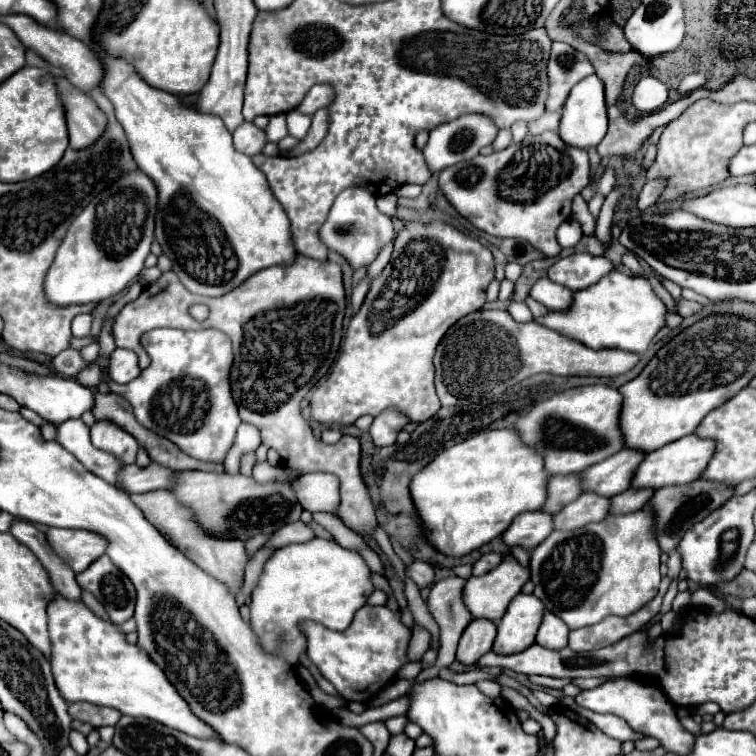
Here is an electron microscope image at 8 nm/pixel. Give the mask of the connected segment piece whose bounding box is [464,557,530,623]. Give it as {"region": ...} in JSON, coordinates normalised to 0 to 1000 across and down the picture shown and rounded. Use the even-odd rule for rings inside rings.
{"region":[[[672,737],[651,753],[651,758],[616,766],[614,800],[624,819],[646,819],[656,824],[698,763],[698,753],[688,750],[680,737]]]}

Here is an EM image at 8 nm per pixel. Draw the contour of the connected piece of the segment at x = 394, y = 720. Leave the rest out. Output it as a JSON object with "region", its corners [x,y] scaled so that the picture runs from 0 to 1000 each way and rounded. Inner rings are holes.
{"region":[[[525,947],[512,951],[508,956],[517,972],[524,972],[534,967],[534,962],[541,954],[537,947]]]}

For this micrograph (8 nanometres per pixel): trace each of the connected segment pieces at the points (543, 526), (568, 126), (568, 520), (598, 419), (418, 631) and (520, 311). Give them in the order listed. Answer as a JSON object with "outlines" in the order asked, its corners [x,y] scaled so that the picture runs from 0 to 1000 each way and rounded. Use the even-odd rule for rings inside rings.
{"outlines":[[[[698,676],[677,689],[677,694],[664,705],[664,716],[672,724],[690,724],[696,729],[704,729],[728,705],[730,705],[730,681]]],[[[780,99],[772,107],[762,110],[762,115],[754,120],[743,144],[738,179],[754,194],[780,197],[796,187],[796,181],[802,179],[802,165],[804,160],[802,160],[802,139],[799,139],[799,112],[788,99]]],[[[770,652],[733,681],[733,702],[759,702],[804,681],[804,660],[788,652]]],[[[804,509],[749,515],[704,536],[677,565],[685,570],[693,589],[720,604],[720,620],[728,628],[770,626],[780,615],[799,610],[825,591],[817,567],[820,533],[820,520]]],[[[550,827],[545,832],[545,845],[542,845],[542,856],[540,856],[542,874],[556,874],[566,856],[569,856],[569,837],[563,832],[558,832],[558,829]]],[[[677,398],[677,401],[672,403],[672,414],[677,417],[677,422],[680,422],[680,425],[688,425],[688,427],[704,425],[704,414],[701,414],[701,409],[696,406],[696,401]]]]}

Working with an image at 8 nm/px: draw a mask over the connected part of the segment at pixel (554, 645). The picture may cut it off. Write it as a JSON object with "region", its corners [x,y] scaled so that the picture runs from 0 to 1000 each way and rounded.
{"region":[[[722,808],[709,840],[709,851],[720,853],[722,858],[746,858],[751,851],[751,837],[754,832],[749,829],[749,824],[733,811]]]}

